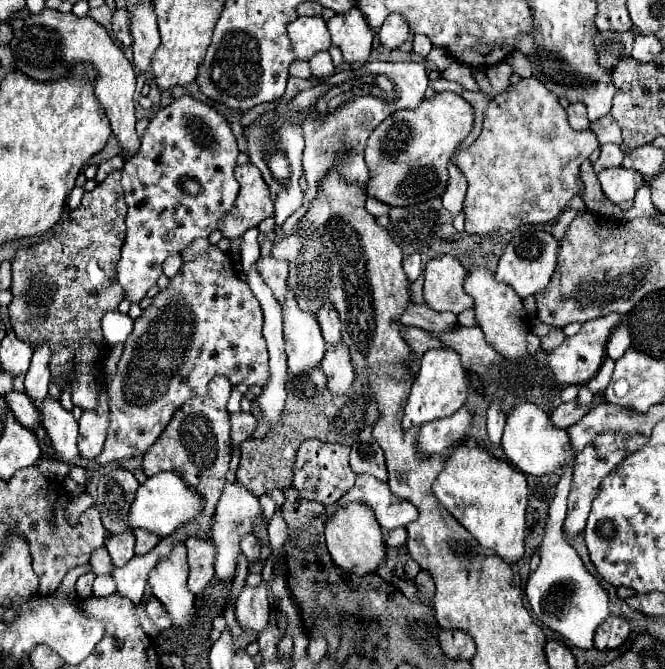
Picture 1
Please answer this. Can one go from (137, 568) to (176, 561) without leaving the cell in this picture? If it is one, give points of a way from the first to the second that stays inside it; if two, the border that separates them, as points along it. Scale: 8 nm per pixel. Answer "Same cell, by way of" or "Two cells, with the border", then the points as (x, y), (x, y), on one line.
Two cells, with the border (146, 585), (149, 572), (157, 565), (157, 562), (167, 557), (177, 542), (185, 543)

